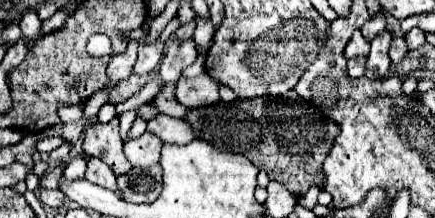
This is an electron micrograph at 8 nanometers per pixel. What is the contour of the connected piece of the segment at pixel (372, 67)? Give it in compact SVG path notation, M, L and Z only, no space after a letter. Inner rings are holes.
M384 29L380 35L376 35L376 39L370 41L372 49L368 53L368 63L366 63L366 73L364 73L368 79L384 79L388 75L390 41L392 41L390 29Z

